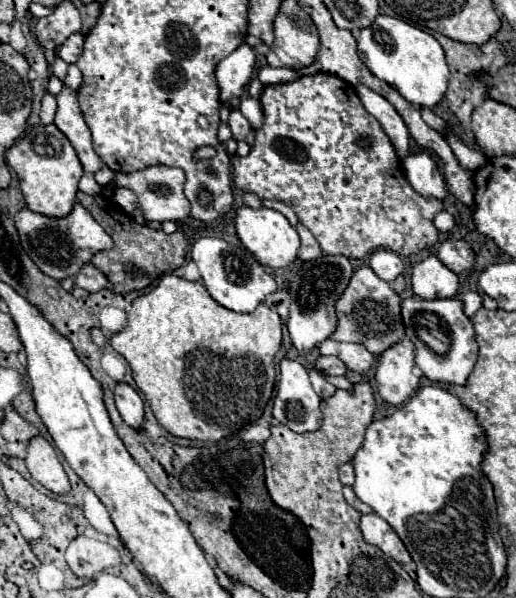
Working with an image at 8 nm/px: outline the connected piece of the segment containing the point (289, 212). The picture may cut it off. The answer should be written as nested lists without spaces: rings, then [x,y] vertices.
[[[263,200],[262,204],[264,207],[275,209],[285,215],[291,225],[295,226],[298,224],[299,220],[293,209],[288,205],[285,205],[283,202],[277,200]]]

